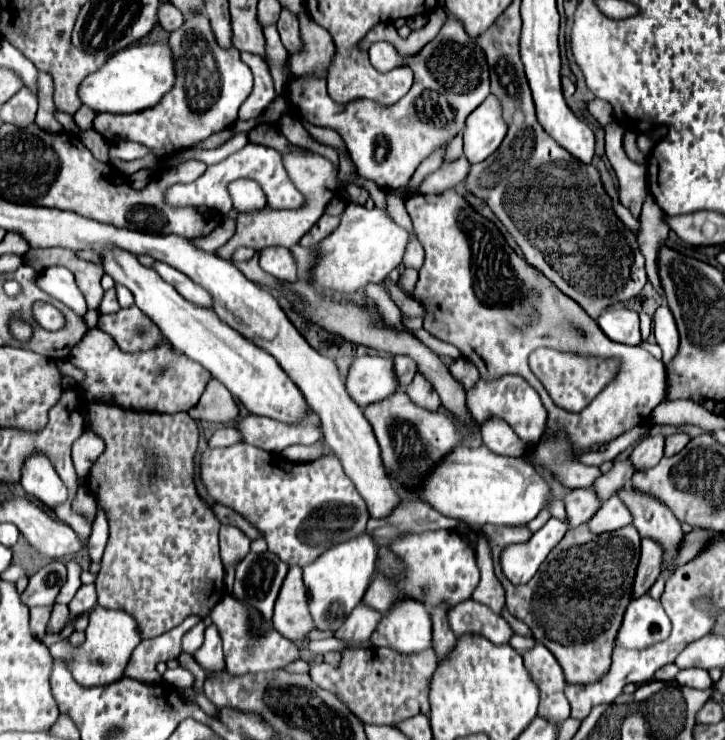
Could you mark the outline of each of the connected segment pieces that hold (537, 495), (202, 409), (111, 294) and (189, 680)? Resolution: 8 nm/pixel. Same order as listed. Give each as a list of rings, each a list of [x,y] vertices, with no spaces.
[[[486,445],[476,449],[458,447],[430,477],[426,493],[420,499],[428,501],[446,517],[456,517],[468,525],[492,523],[504,527],[528,525],[542,509],[548,509],[554,493],[542,475],[524,459],[492,453]]]
[[[210,379],[198,405],[194,405],[188,415],[196,421],[216,421],[216,423],[236,423],[240,419],[240,409],[230,395],[230,391],[218,381]]]
[[[110,289],[110,291],[104,293],[104,299],[102,299],[98,311],[100,311],[100,315],[108,315],[108,313],[116,313],[116,311],[120,311],[120,305],[118,305],[116,291],[114,291],[114,289]]]
[[[184,667],[168,669],[162,677],[166,679],[166,683],[170,683],[174,687],[194,687],[194,675]]]

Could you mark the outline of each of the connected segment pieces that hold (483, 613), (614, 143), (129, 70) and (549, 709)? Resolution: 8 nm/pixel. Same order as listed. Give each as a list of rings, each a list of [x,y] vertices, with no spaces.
[[[464,601],[462,605],[448,611],[448,623],[456,637],[462,635],[480,635],[492,643],[508,643],[512,637],[512,627],[504,617],[490,613],[486,605],[478,605],[476,601]]]
[[[618,123],[606,127],[606,157],[612,163],[618,177],[620,201],[634,213],[640,215],[642,201],[646,199],[646,167],[630,161],[622,149],[624,129]]]
[[[140,43],[126,47],[112,55],[98,73],[92,73],[82,81],[78,95],[82,103],[100,113],[136,113],[150,109],[160,103],[160,99],[174,87],[174,53],[168,43]]]
[[[540,643],[534,645],[534,649],[526,651],[524,655],[524,665],[538,683],[540,689],[540,707],[538,715],[550,717],[552,721],[564,721],[570,717],[570,705],[564,695],[566,689],[566,679],[560,663],[556,657]]]

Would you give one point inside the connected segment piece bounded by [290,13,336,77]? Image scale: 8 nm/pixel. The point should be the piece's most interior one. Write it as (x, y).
(320, 50)

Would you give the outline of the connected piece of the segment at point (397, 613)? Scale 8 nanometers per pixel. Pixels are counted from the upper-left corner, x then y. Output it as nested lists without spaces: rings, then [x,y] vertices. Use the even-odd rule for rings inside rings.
[[[404,601],[402,605],[398,605],[398,609],[394,609],[394,613],[386,613],[386,617],[382,617],[382,621],[378,623],[378,629],[372,633],[370,639],[376,647],[390,647],[404,655],[412,655],[412,653],[430,649],[432,645],[430,611],[424,605],[418,605],[416,601]]]

